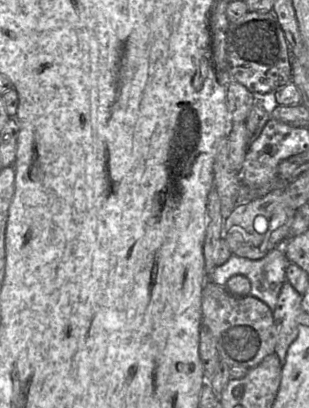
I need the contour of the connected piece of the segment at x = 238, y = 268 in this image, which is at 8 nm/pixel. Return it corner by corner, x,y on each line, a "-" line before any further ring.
282,248
273,249
258,260
232,254
224,264
213,269
206,281
225,287
230,277
244,275
251,284
249,295
261,300
273,311
286,282
286,267
290,263

